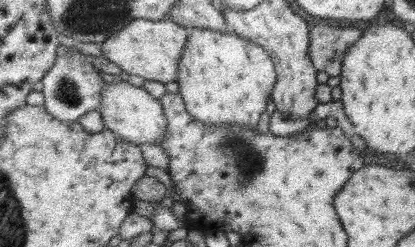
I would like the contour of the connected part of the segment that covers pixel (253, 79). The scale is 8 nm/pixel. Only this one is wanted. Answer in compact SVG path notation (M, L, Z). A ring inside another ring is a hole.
M199 27L187 29L187 48L183 48L183 56L178 60L178 79L175 81L186 111L203 124L255 128L275 84L275 71L267 53L258 44L233 31L222 33Z

